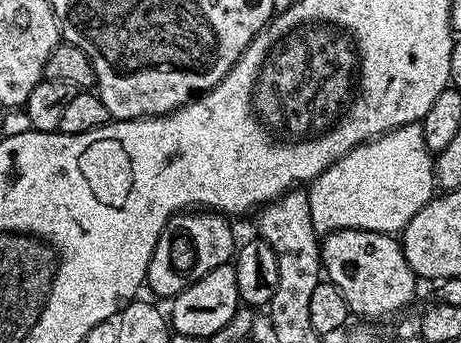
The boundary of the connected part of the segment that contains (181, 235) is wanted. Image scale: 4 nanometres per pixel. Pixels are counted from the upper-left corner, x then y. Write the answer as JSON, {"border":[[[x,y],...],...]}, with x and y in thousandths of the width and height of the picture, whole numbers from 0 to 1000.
{"border":[[[386,618],[377,624],[354,665],[354,676],[332,726],[319,813],[321,843],[332,843],[345,866],[358,869],[356,875],[371,875],[382,857],[397,851],[397,840],[406,840],[414,828],[423,828],[423,816],[449,805],[449,793],[490,773],[510,741],[505,671],[497,662],[497,647],[495,633],[471,618]]]}

